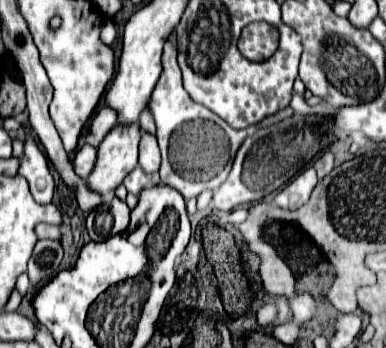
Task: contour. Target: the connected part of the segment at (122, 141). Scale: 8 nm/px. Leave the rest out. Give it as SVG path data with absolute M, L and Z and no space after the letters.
M115 126L99 144L97 160L91 176L87 176L87 186L101 196L111 196L113 190L123 182L123 178L137 166L137 146L139 146L139 126Z

